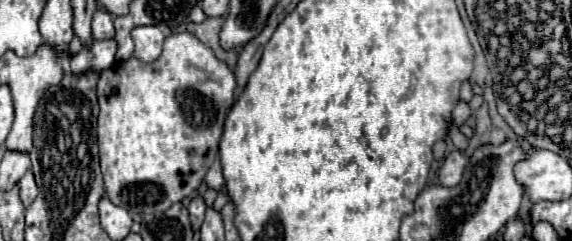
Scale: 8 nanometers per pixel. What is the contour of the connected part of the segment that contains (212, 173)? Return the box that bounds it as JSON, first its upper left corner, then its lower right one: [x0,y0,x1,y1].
[205,159,223,191]

